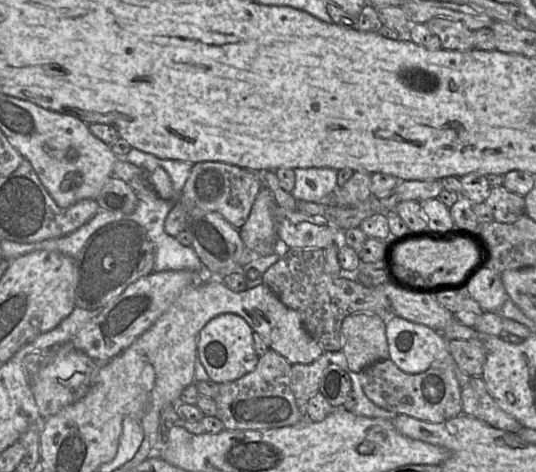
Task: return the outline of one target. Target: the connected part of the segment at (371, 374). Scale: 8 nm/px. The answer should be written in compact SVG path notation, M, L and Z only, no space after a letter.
M385 359L361 373L365 395L382 409L432 423L441 423L463 414L462 387L449 365L435 365L423 373L409 374L399 369L391 359Z

